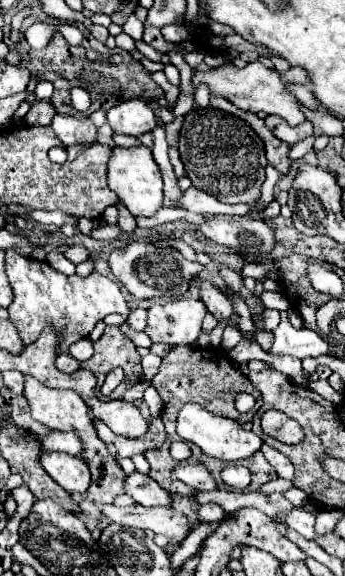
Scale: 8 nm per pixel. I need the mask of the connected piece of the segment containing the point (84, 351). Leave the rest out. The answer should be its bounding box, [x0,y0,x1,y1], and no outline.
[69,338,93,362]

